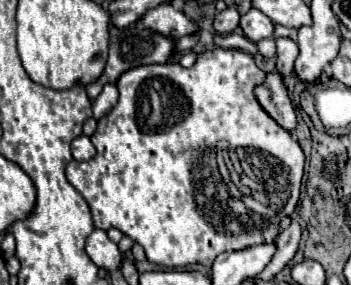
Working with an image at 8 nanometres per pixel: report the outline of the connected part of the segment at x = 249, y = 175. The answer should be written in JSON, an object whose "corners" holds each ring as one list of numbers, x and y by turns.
{"corners":[[216,48,212,52,200,52,192,68,182,68,176,62,168,62,168,64,140,66,140,68,132,68,132,72,124,72,124,76,120,76,118,80,120,100,116,108,98,120,98,130,92,134,92,144,96,144,98,154,88,162,74,162,74,164,68,164,66,168,68,182,86,198,92,210,94,226,104,228,104,230,118,228,122,234,130,236,134,242,138,242,146,250,146,258,152,264,162,264,170,268,184,268,190,264,212,266,214,258,222,252,240,250,252,244,264,244,268,240,274,240,278,234,280,218,290,216,298,204,300,180,302,180,302,170,304,170,304,152,298,146,298,142,292,140,290,132,284,132,284,128,280,128,260,108,252,88,256,84,262,84,264,76,266,76,264,70,256,66,254,58,248,52,224,50,224,48]]}

